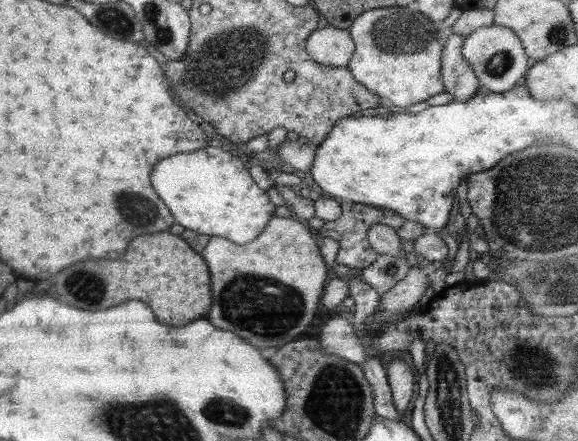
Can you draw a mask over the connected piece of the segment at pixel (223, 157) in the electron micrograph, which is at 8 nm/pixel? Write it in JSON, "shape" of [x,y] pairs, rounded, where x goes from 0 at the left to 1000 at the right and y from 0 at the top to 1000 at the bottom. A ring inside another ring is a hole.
{"shape":[[[372,329],[279,363],[261,390],[261,413],[306,508],[358,535],[382,535],[410,556],[438,549],[476,492],[478,467],[438,410],[413,356]]]}

